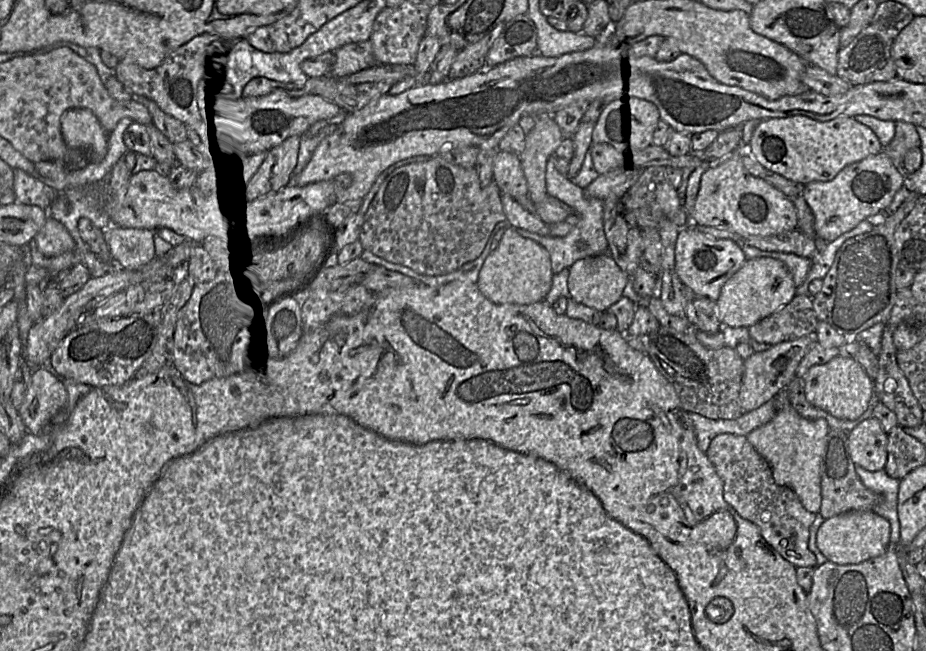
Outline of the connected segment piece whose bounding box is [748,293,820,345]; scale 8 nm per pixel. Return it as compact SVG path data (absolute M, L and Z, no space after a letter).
M796 294L787 305L748 327L750 338L775 345L816 333L819 324L812 297Z

